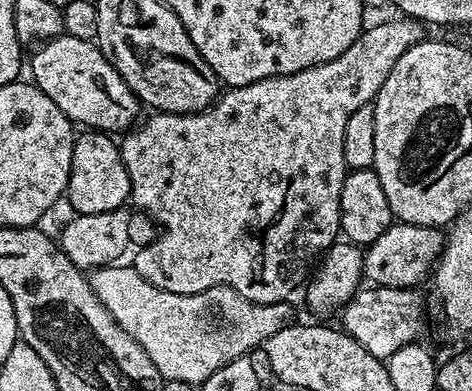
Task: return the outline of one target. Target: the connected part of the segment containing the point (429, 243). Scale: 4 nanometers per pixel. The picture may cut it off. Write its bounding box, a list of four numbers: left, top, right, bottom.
[364,222,446,288]

